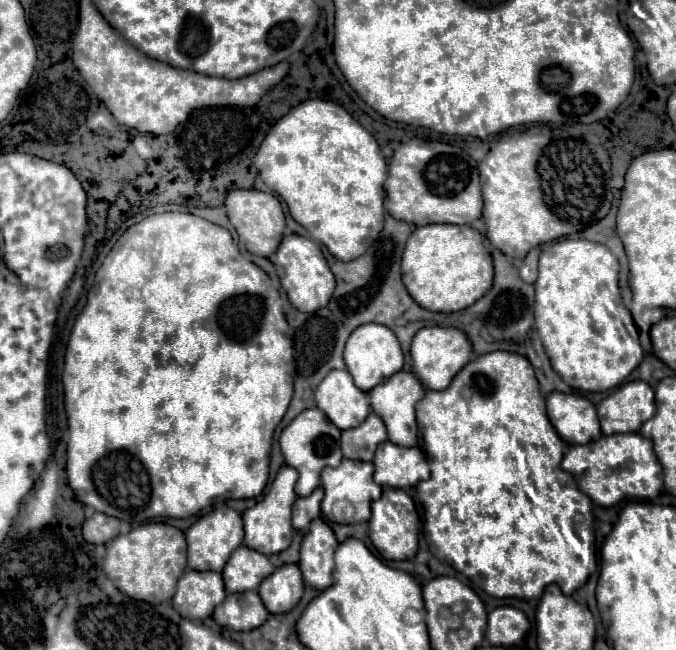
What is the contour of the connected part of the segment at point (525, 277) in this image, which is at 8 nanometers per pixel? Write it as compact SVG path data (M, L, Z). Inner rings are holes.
M532 249L522 265L520 265L520 277L524 283L534 283L536 281L536 275L538 275L538 257L540 257L540 251L538 249Z

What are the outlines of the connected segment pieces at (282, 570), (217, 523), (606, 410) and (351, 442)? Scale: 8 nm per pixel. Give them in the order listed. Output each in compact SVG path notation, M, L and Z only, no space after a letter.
M298 565L278 567L268 579L264 579L264 583L260 583L258 593L270 613L292 611L304 593L304 581Z
M222 505L214 509L212 513L200 517L188 531L186 531L186 543L188 543L188 567L194 571L222 571L224 563L228 561L230 553L240 547L244 537L242 531L242 517L234 509Z
M628 381L598 405L598 419L604 435L636 433L654 411L654 389L646 381Z
M370 413L362 425L342 431L342 453L346 459L372 461L376 447L384 441L388 441L384 421L376 413Z

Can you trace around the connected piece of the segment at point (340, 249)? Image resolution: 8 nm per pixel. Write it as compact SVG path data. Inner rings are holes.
M310 99L284 115L262 141L254 155L254 165L262 181L288 205L290 215L312 239L328 247L340 261L354 261L378 239L384 225L384 181L386 161L380 155L376 139L338 103Z

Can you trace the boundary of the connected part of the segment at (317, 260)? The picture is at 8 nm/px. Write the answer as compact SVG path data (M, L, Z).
M300 235L284 237L272 263L278 271L280 285L288 293L292 307L296 307L302 313L312 313L312 311L328 305L328 301L334 293L334 287L336 287L336 279L326 263L320 247L312 239L306 239Z

